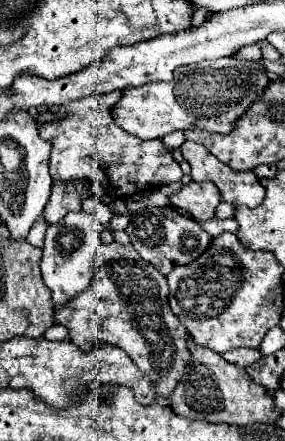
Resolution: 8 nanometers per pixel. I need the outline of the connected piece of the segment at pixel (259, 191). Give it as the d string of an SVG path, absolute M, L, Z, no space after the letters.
M186 141L184 145L180 145L180 151L192 167L192 179L212 181L220 189L222 201L232 203L234 207L256 207L260 201L264 201L264 187L252 171L234 171L226 167L200 143Z

